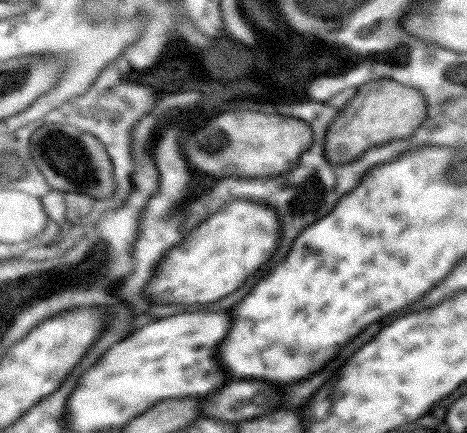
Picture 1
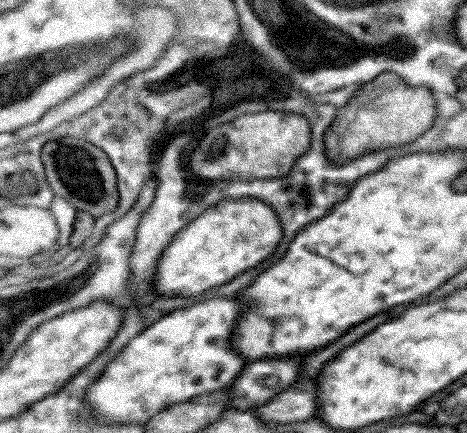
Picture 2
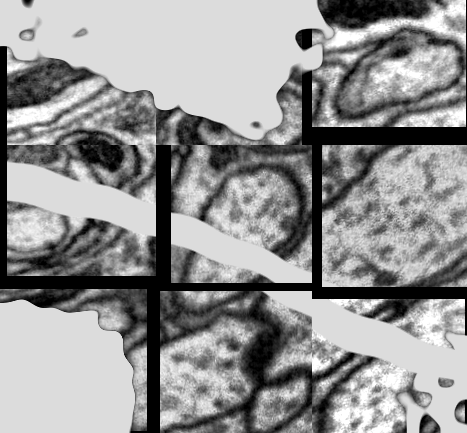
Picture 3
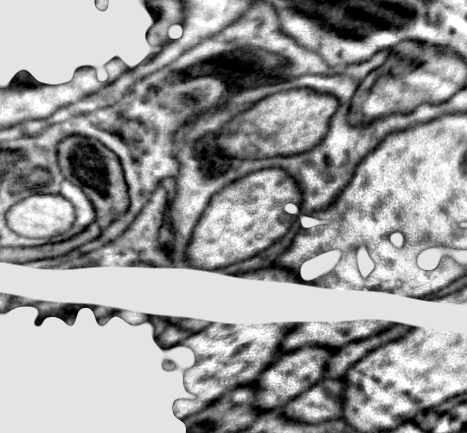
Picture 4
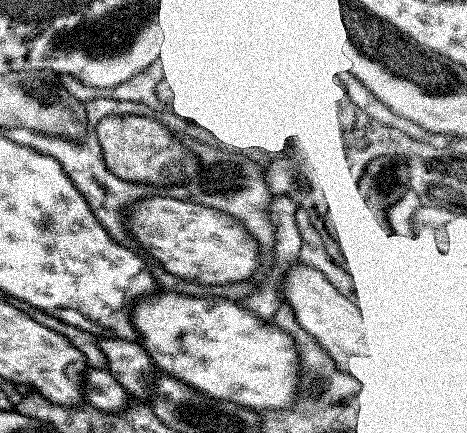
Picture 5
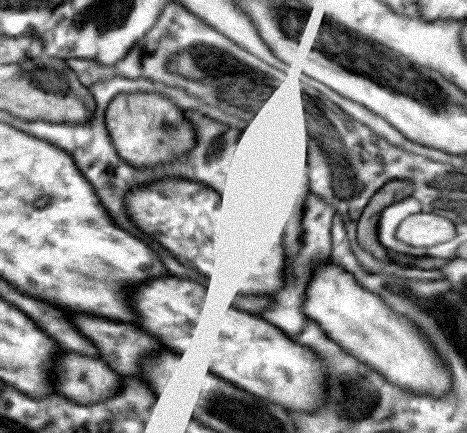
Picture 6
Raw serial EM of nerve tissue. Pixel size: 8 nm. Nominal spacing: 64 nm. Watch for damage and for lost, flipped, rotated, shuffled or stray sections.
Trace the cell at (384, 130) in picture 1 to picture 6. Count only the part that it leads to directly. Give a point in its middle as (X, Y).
(42, 90)

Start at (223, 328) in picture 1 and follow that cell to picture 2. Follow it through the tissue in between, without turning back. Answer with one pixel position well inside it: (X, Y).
(189, 353)

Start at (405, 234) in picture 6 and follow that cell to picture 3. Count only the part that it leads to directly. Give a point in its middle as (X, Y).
(26, 229)

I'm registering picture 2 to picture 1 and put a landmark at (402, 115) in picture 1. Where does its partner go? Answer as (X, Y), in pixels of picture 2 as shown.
(401, 123)

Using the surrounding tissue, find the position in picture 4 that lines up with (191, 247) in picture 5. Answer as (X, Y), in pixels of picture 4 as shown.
(259, 218)

